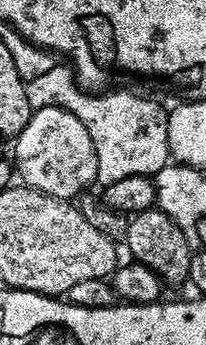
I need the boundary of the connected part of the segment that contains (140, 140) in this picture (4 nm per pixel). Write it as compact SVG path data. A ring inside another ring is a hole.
M58 64L35 80L25 83L27 104L31 108L63 108L77 117L95 144L97 182L108 184L129 176L154 176L170 163L167 140L168 109L153 98L132 94L129 90L106 89L104 92L86 90L77 82L72 65Z

